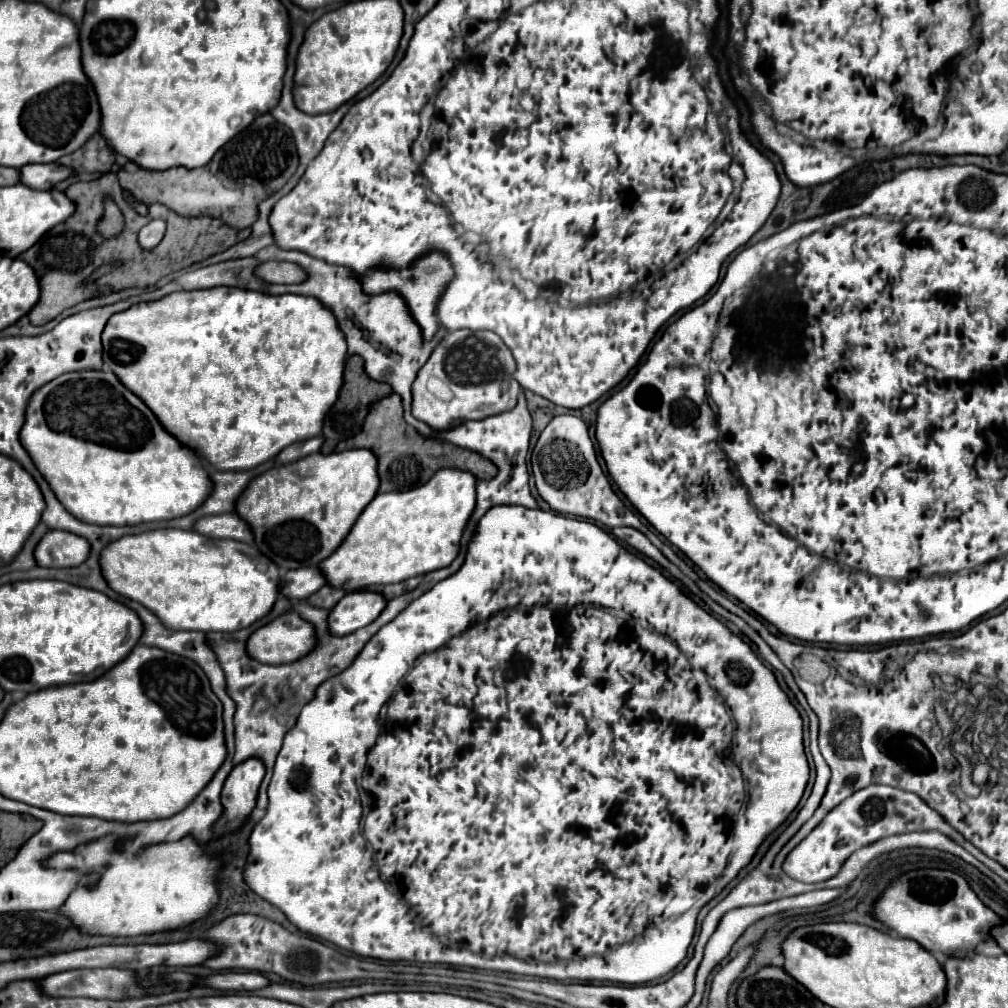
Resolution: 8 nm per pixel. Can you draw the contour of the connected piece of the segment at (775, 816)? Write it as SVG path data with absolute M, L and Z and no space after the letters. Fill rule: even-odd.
M498 505L498 507L492 507L480 519L476 535L472 537L472 543L468 547L464 565L452 577L436 583L428 593L424 593L414 603L410 603L394 621L390 621L386 627L382 627L366 643L366 647L360 651L356 661L346 671L342 671L340 675L336 675L336 677L328 679L326 683L322 683L318 687L314 699L310 703L306 703L306 707L302 707L298 723L286 733L286 739L284 739L282 749L280 749L278 759L276 759L274 773L272 773L272 779L270 779L270 785L268 785L270 803L268 803L266 815L256 823L256 827L254 827L254 831L252 831L250 839L248 839L250 841L250 853L248 853L248 859L246 859L246 865L244 865L244 881L250 887L250 891L254 891L258 897L262 897L264 901L268 901L274 907L278 907L290 919L290 923L294 923L300 931L310 933L310 935L320 937L320 939L326 939L326 941L330 941L330 943L334 943L334 945L338 945L342 949L358 949L360 953L356 953L356 955L360 955L360 957L372 957L372 959L383 960L384 962L407 961L410 963L474 961L474 963L446 963L446 965L474 967L474 969L486 969L486 971L504 971L504 973L544 977L544 979L612 981L612 983L624 983L624 985L642 985L642 983L650 983L650 981L656 981L656 979L668 975L686 957L688 947L692 943L692 937L696 933L696 915L698 915L698 911L710 899L714 899L716 895L722 893L722 889L754 859L754 855L758 853L758 849L764 843L764 839L772 831L776 831L788 819L788 815L800 803L800 799L804 795L804 789L806 789L806 783L808 783L808 761L806 761L804 745L802 745L802 717L800 717L798 709L790 703L788 695L776 683L774 673L766 665L760 663L760 659L754 655L754 651L750 649L748 643L744 643L738 635L734 635L716 617L712 617L702 607L698 607L690 597L686 597L678 589L678 585L674 585L670 579L666 579L658 569L654 569L652 565L644 563L636 555L628 553L624 547L620 547L616 543L616 539L612 535L608 535L604 529L596 527L594 523L570 519L570 517L558 515L554 511L526 509L526 507L518 507L518 505ZM482 677L490 681L490 683L486 681L486 685L490 685L490 689L494 689L494 691L478 691L478 687L482 687L482 683L484 683ZM732 739L740 739L736 743L736 757L742 757L742 773L744 773L744 777L746 777L746 781L750 785L750 799L748 799L746 813L744 813L746 815L746 831L744 831L742 839L734 839L734 845L732 845L732 827L734 827L736 815L738 815L738 811L742 807L742 801L744 801L744 779L742 779L742 773L740 773L738 765L732 759ZM358 777L362 777L362 789L370 797L370 811L368 811L368 815L364 819L362 833L360 833L362 805L360 805L358 787L356 787L356 779Z

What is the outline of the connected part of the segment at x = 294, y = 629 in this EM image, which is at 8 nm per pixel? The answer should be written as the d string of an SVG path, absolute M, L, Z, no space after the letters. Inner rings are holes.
M288 611L272 623L256 629L248 639L248 653L260 663L294 663L314 647L316 629L312 623Z

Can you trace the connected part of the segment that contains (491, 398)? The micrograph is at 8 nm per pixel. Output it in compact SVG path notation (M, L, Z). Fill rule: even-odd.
M456 329L448 333L432 351L430 361L422 365L422 371L418 371L418 379L412 387L412 415L424 423L428 423L432 429L448 429L458 423L464 423L466 419L486 419L490 415L498 415L502 411L508 411L514 407L520 385L514 379L516 373L516 361L510 353L510 349L502 343L502 339L492 331L472 331L472 329Z

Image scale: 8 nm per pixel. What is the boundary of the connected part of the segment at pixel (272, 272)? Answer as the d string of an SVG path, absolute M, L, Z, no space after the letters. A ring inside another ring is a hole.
M266 261L256 269L256 273L268 283L302 283L306 279L306 271L302 271L302 267L280 261Z

